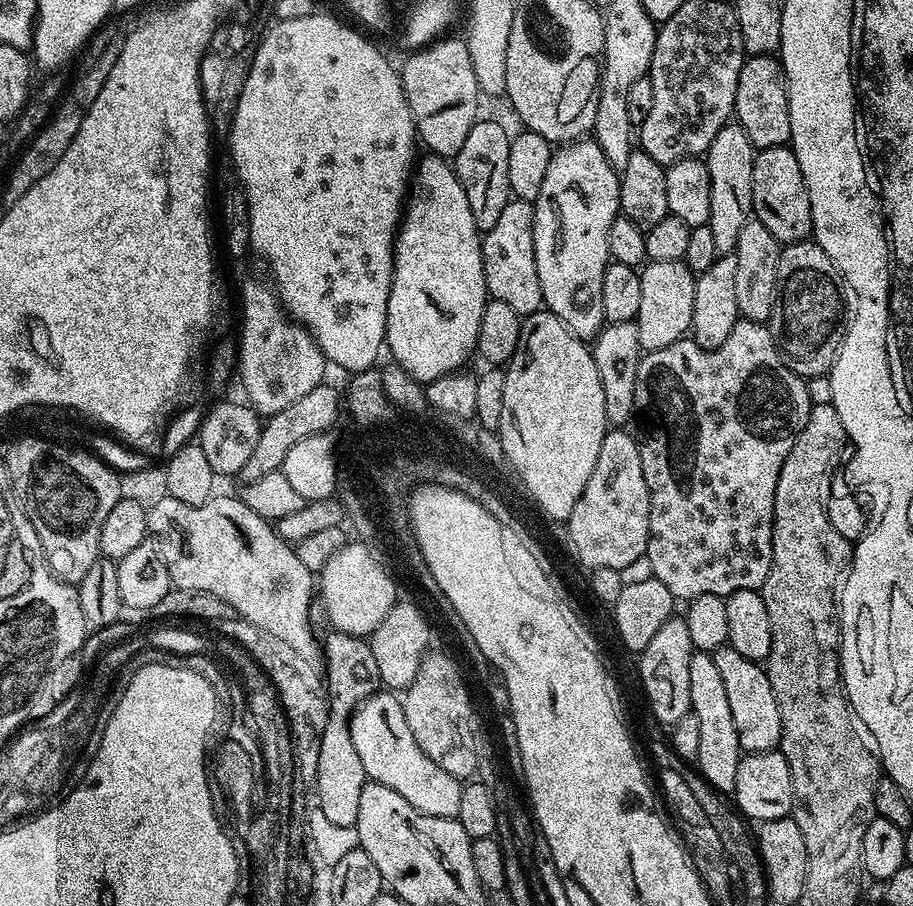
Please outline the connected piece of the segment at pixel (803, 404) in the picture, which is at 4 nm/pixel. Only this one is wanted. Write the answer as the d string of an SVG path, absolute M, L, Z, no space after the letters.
M737 320L734 330L730 330L730 338L726 338L726 342L714 350L700 348L690 338L685 338L670 346L662 346L662 350L641 355L638 382L634 382L634 423L630 431L636 438L638 454L642 458L642 474L650 494L650 534L646 555L650 558L653 577L662 582L662 586L666 586L666 590L670 590L677 601L687 602L698 598L698 594L718 594L727 598L738 590L759 590L764 587L772 561L774 490L778 490L778 474L782 470L782 462L786 462L790 454L790 446L794 446L798 434L806 426L806 418L810 418L812 405L805 377L795 376L784 365L771 327L758 320Z

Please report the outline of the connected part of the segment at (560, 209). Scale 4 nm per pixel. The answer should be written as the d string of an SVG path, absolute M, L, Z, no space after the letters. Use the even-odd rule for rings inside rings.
M581 138L573 140L570 144L557 147L550 158L550 167L546 169L546 178L542 182L542 190L534 202L534 262L538 262L538 286L542 286L542 298L544 308L554 313L570 331L585 342L596 339L606 321L602 314L602 274L606 274L606 266L610 262L608 255L608 239L610 238L610 226L616 221L620 211L620 178L617 169L606 162L606 154L596 145L595 139Z

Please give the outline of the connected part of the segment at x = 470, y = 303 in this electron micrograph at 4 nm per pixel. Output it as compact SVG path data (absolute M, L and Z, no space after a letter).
M431 154L421 155L410 181L410 195L407 197L406 207L396 234L396 247L392 249L392 285L390 286L390 302L386 314L387 351L389 353L392 351L391 359L400 364L416 381L427 382L434 378L442 378L451 372L461 371L467 365L464 363L476 352L478 326L482 326L482 310L490 299L482 266L481 239L482 233L474 222L474 214L470 214L470 201L466 199L466 190L462 190L462 182L456 177L455 167L445 157Z

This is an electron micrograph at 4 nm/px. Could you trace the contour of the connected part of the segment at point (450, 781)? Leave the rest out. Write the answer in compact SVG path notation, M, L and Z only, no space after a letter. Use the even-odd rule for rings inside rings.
M388 690L377 692L353 712L348 722L350 738L354 738L354 750L358 750L358 758L362 758L365 777L371 783L390 786L390 790L402 794L402 798L422 814L447 820L455 818L462 803L461 781L426 758L418 742L414 742L410 726L406 726L400 700L392 696L395 695Z

